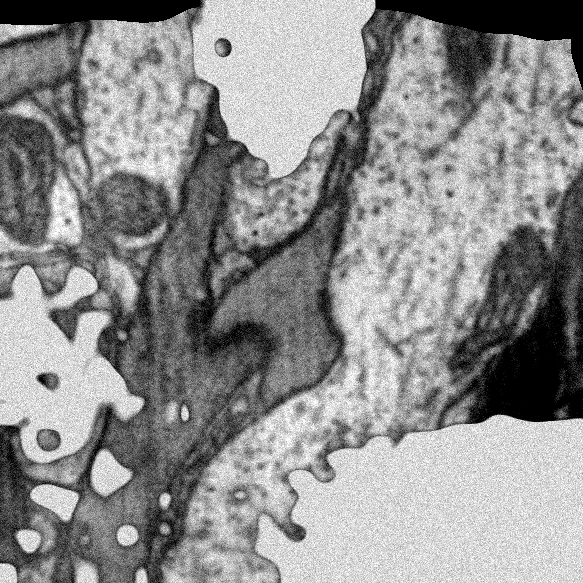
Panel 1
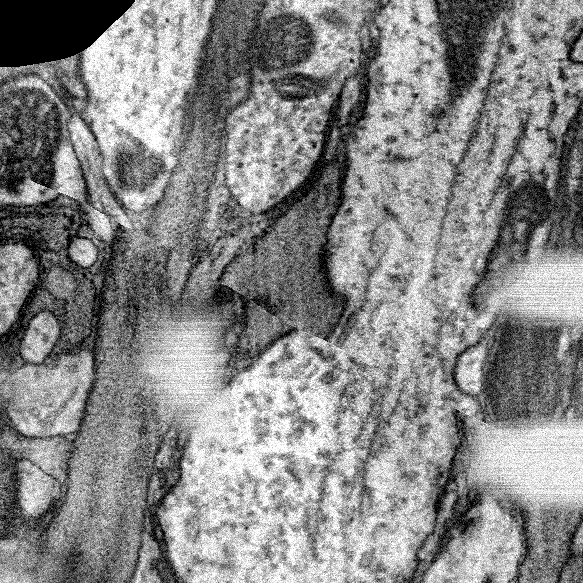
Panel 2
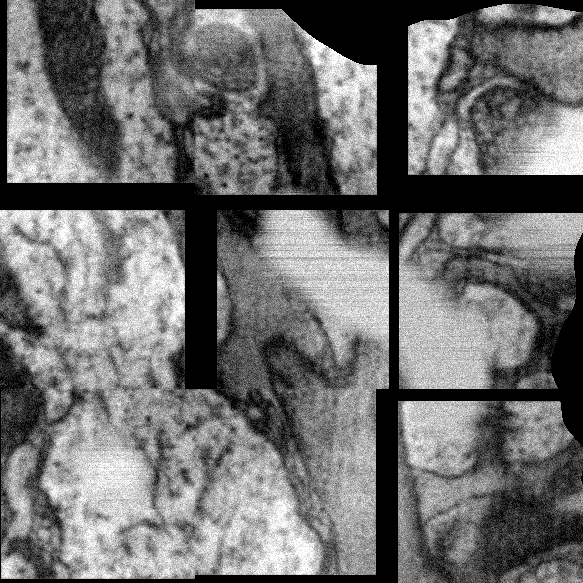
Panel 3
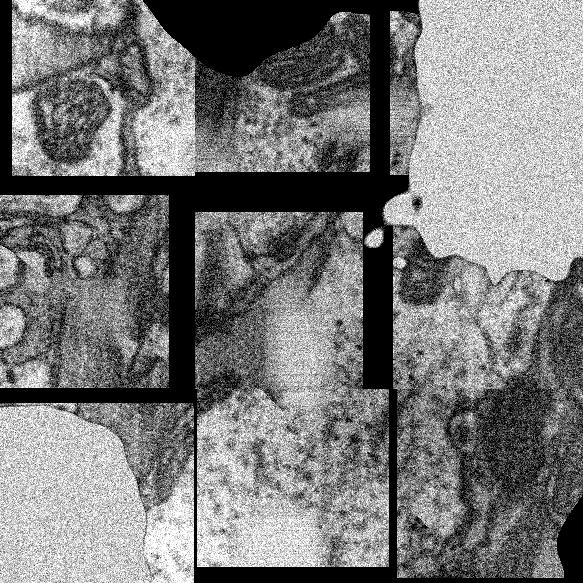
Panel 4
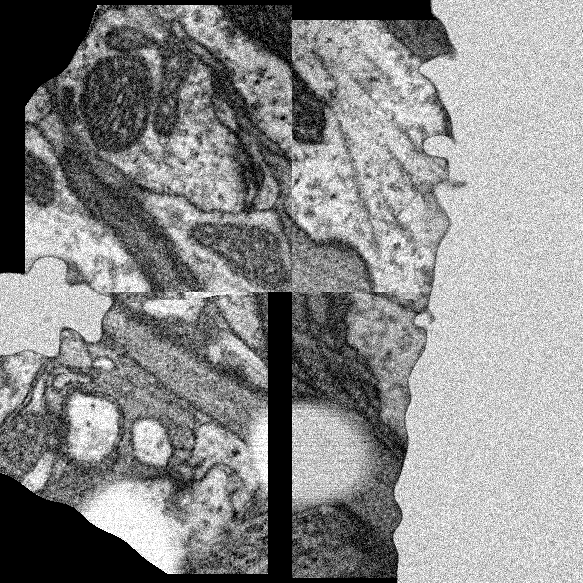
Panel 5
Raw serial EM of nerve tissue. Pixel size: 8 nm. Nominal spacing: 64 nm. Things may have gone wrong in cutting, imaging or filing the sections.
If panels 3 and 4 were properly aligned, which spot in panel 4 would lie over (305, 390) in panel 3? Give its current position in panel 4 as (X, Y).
(128, 382)

